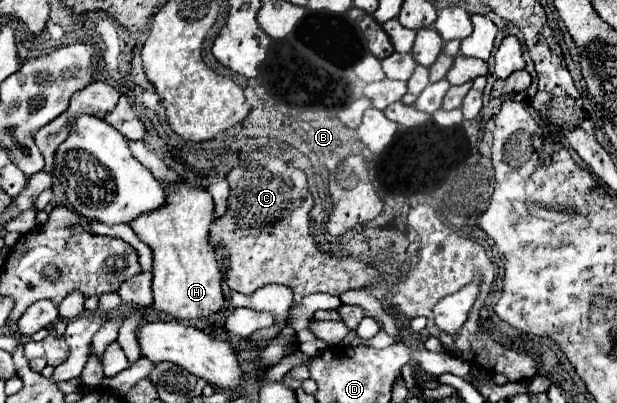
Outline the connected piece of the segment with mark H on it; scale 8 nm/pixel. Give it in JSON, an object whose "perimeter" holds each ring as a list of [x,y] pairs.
{"perimeter":[[[181,179],[165,183],[165,205],[141,213],[129,225],[153,251],[153,307],[175,319],[201,319],[223,309],[221,271],[207,239],[209,225],[215,219],[211,195]]]}

